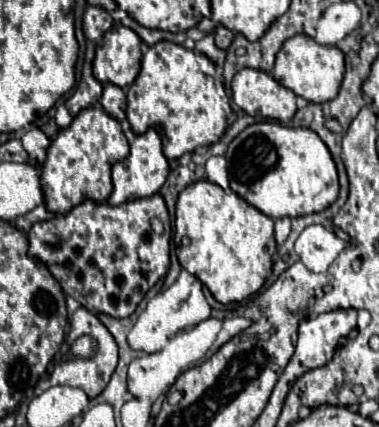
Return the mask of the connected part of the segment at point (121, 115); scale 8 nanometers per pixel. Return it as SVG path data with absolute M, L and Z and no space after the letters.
M106 83L100 103L102 103L104 111L108 115L112 115L114 119L118 119L118 121L126 119L126 93L120 87L116 87L112 83Z

